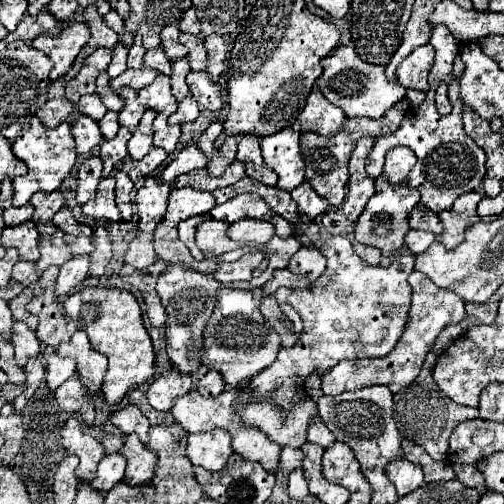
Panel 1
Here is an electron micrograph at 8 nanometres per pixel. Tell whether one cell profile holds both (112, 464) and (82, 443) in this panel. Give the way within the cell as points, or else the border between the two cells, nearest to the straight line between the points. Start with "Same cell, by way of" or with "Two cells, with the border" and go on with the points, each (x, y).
Two cells, with the border (90, 482), (93, 481), (93, 479), (95, 479), (95, 477), (97, 476), (99, 463), (103, 460), (103, 457), (106, 457), (106, 455)

